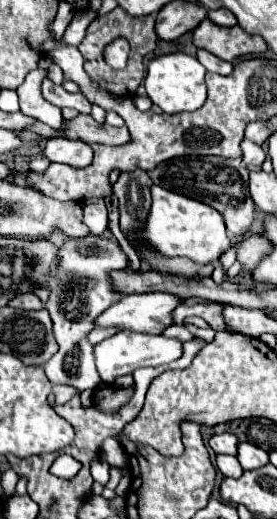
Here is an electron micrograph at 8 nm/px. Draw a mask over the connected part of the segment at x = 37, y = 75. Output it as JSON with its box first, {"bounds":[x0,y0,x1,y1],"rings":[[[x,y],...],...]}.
{"bounds":[18,68,63,131],"rings":[[[36,68],[28,74],[26,82],[18,87],[18,98],[20,111],[48,126],[52,126],[54,130],[63,131],[63,117],[60,114],[60,108],[50,104],[44,96],[42,96],[42,80],[46,76],[46,70]]]}

